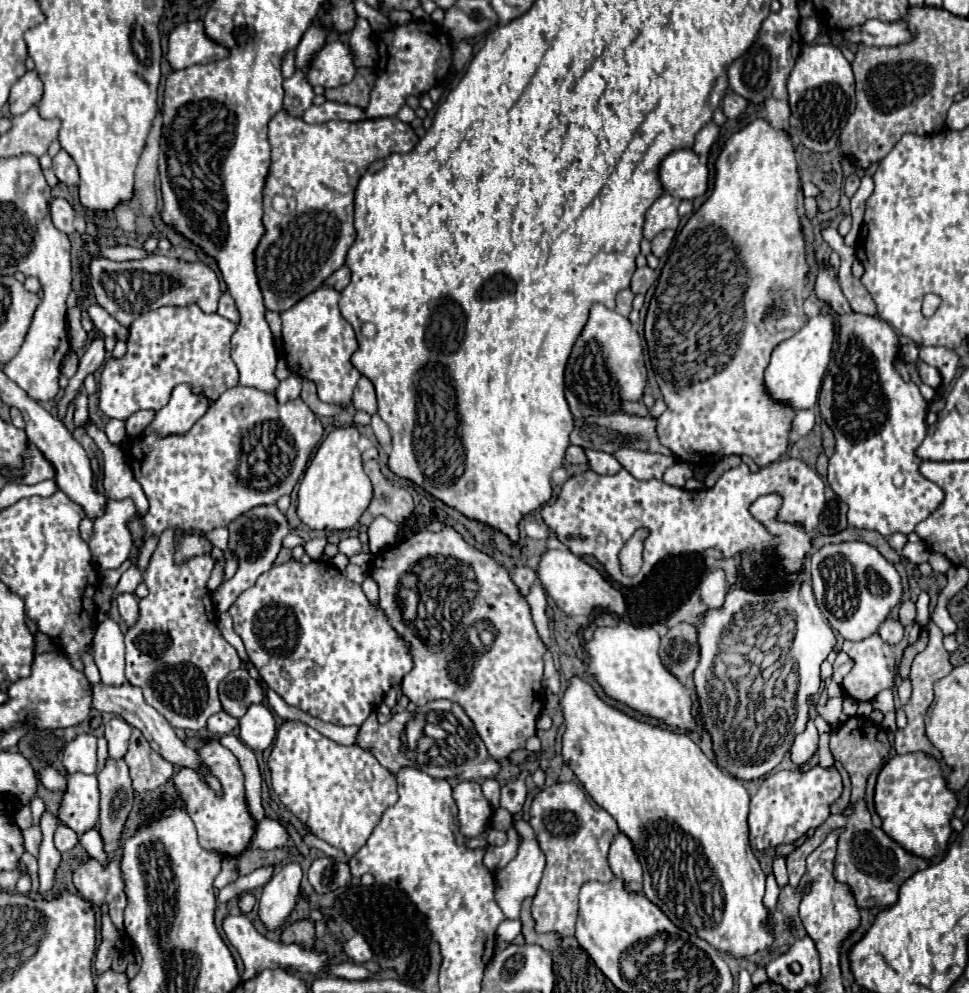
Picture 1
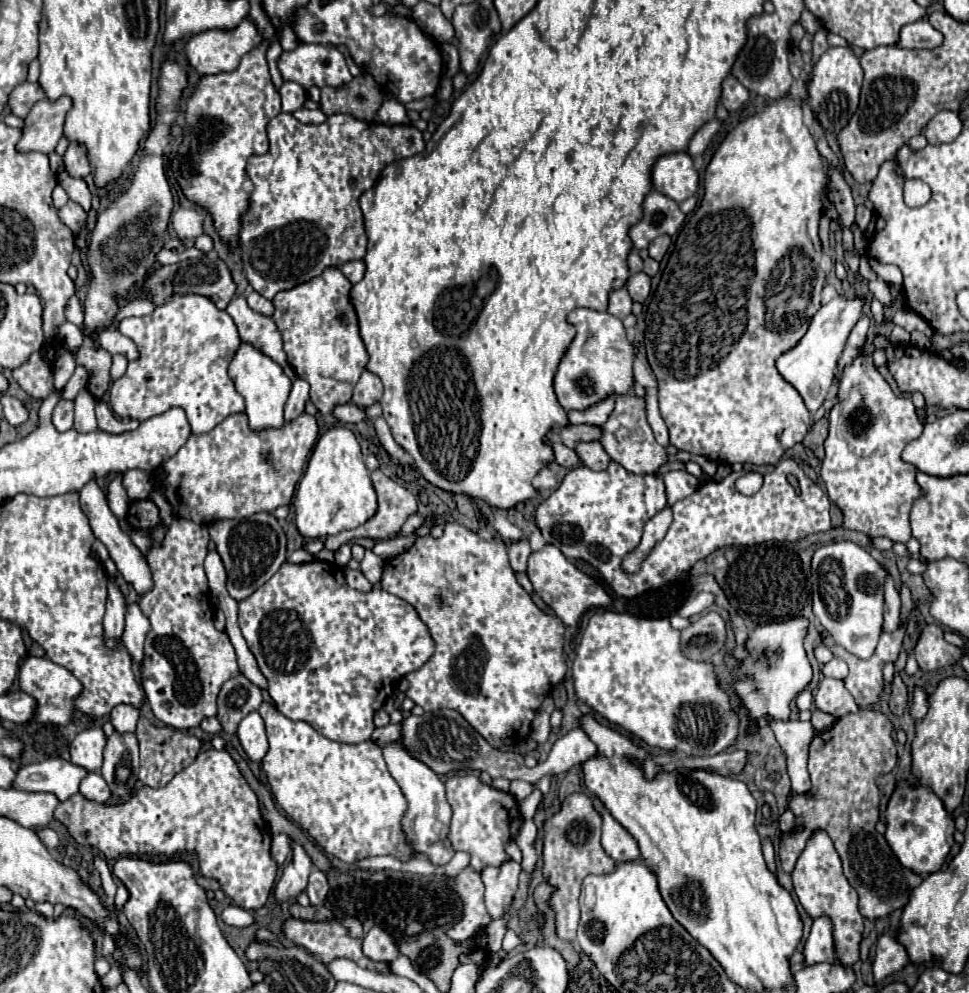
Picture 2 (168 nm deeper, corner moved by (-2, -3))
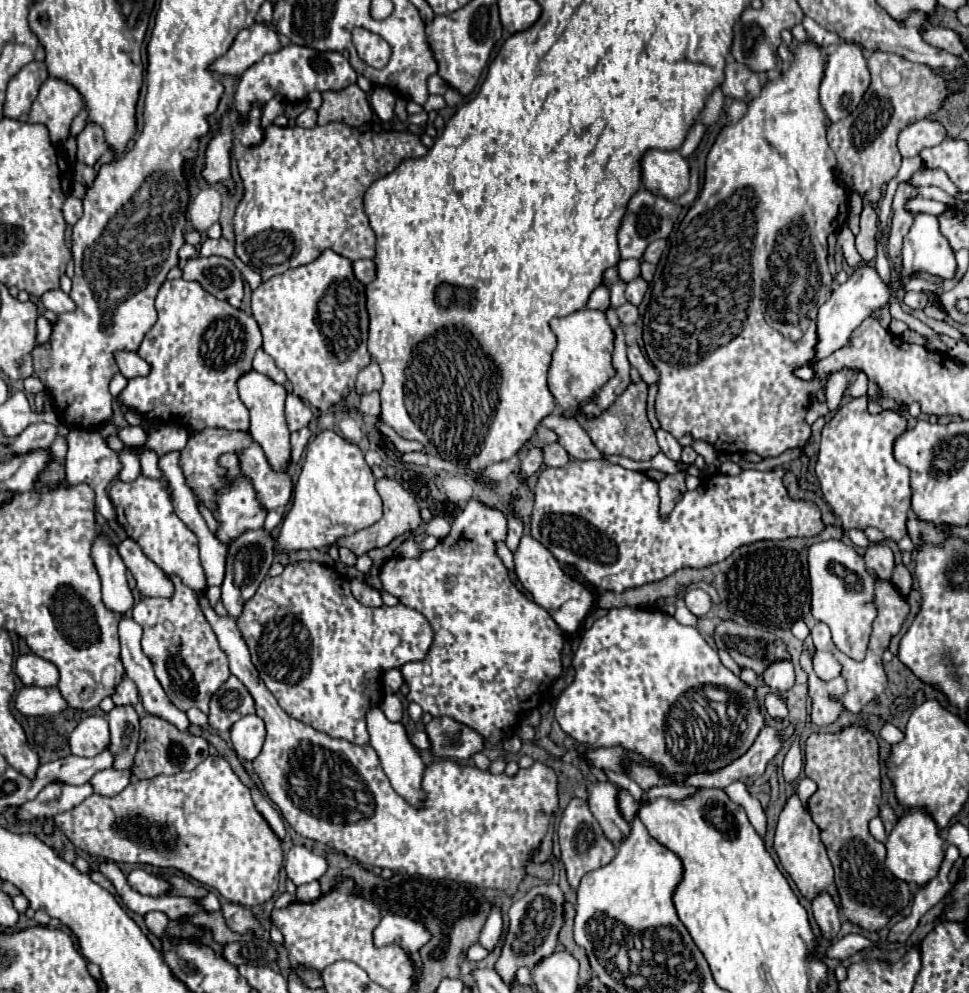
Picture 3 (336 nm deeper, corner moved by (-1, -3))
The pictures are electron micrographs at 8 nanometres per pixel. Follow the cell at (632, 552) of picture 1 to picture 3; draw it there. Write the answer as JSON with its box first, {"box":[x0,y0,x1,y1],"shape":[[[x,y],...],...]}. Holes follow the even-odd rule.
{"box":[660,465,700,517],"shape":[[[691,465],[686,471],[678,471],[674,475],[666,475],[660,481],[660,515],[666,517],[674,509],[674,505],[682,499],[686,493],[686,477],[688,475],[698,476],[700,470]]]}

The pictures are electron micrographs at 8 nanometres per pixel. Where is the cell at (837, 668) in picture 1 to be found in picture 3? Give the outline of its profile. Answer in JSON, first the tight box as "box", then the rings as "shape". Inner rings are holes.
{"box":[814,651,842,681],"shape":[[[816,651],[816,655],[814,655],[814,673],[820,679],[824,679],[824,681],[834,679],[834,677],[840,675],[840,671],[842,671],[842,665],[836,661],[834,655],[824,653],[824,651]]]}

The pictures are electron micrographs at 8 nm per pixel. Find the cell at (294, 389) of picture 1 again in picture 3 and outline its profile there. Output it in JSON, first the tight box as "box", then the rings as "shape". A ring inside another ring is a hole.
{"box":[286,391,312,431],"shape":[[[292,391],[286,397],[286,421],[288,421],[288,429],[290,431],[298,431],[302,427],[306,427],[312,419],[312,411],[308,409],[308,405],[294,395]]]}

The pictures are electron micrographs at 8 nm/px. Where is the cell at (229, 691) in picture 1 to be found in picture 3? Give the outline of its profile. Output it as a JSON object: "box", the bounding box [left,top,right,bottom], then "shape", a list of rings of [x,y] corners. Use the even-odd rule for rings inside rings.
{"box":[208,675,254,731],"shape":[[[234,675],[212,695],[208,723],[216,731],[230,731],[230,727],[244,715],[254,713],[254,699],[250,691]]]}

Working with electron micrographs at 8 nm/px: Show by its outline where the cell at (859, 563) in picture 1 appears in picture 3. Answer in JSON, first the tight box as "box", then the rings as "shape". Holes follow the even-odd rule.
{"box":[808,539,876,661],"shape":[[[828,539],[814,543],[808,551],[808,571],[812,585],[812,615],[816,621],[822,621],[832,631],[834,645],[852,657],[862,661],[870,643],[872,623],[876,619],[874,605],[874,577],[868,573],[864,557],[856,553],[852,545],[846,545],[838,539]]]}

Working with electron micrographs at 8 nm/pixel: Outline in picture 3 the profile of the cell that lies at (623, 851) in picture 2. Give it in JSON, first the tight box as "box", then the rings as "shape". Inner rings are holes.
{"box":[588,783,630,845],"shape":[[[594,783],[588,791],[588,805],[598,819],[604,835],[614,845],[620,845],[630,835],[630,825],[622,819],[616,801],[616,789],[612,783]]]}

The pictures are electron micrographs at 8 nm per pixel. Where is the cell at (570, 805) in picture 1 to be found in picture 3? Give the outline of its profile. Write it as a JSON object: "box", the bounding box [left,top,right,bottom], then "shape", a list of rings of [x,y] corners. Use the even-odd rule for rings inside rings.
{"box":[558,799,616,889],"shape":[[[572,799],[564,809],[564,815],[558,827],[558,839],[560,839],[560,861],[564,863],[568,883],[572,889],[578,889],[578,883],[586,873],[608,865],[616,855],[614,845],[604,837],[598,821],[590,813],[590,807],[584,799]]]}

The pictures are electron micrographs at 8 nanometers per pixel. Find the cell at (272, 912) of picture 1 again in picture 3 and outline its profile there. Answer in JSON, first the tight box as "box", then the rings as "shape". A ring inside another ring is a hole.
{"box":[286,845,328,885],"shape":[[[294,845],[286,857],[286,873],[294,885],[304,885],[314,879],[320,879],[328,869],[328,863],[322,855],[306,849],[304,845]]]}

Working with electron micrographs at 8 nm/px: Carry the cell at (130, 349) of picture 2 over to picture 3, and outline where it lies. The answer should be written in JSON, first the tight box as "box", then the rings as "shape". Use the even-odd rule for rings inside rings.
{"box":[114,351,150,379],"shape":[[[114,351],[114,359],[118,363],[120,373],[126,379],[138,377],[138,375],[146,375],[150,371],[150,365],[134,351]]]}

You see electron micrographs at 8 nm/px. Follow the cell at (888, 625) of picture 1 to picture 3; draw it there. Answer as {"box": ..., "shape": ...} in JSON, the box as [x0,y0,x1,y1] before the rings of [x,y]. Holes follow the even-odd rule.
{"box":[864,543,894,581],"shape":[[[872,543],[864,553],[866,567],[876,573],[880,581],[892,581],[894,571],[894,555],[888,545],[884,543]]]}

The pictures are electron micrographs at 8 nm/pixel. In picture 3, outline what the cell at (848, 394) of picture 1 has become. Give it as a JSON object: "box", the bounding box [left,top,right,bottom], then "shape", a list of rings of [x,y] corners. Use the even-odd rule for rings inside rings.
{"box":[816,395,910,541],"shape":[[[868,395],[852,399],[850,403],[840,405],[840,409],[832,415],[832,419],[822,429],[822,445],[816,461],[816,475],[820,481],[820,489],[834,515],[840,517],[842,527],[850,529],[880,529],[886,539],[900,541],[906,535],[906,517],[910,509],[910,471],[894,459],[894,443],[896,439],[908,431],[908,419],[896,411],[884,409],[878,415],[868,413]]]}

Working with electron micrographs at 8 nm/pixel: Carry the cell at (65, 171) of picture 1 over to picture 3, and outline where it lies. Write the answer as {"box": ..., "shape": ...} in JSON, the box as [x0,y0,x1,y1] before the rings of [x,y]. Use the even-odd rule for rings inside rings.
{"box":[76,123,106,167],"shape":[[[88,123],[84,131],[76,137],[76,159],[88,167],[94,167],[104,149],[106,145],[102,139],[102,129],[94,123]]]}

